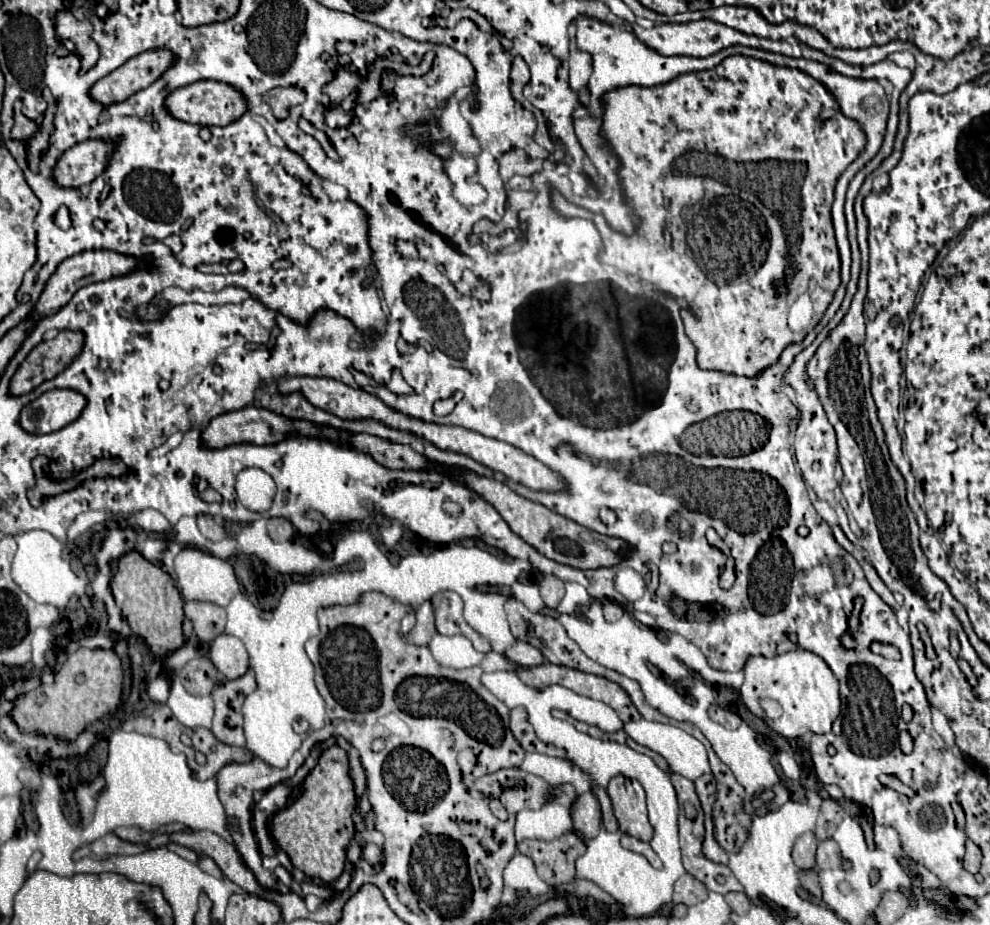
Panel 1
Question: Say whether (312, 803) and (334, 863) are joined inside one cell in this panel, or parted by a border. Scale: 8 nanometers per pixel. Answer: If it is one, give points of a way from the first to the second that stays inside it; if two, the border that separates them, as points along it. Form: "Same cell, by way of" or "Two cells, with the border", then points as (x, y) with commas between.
Same cell, by way of (320, 835)

